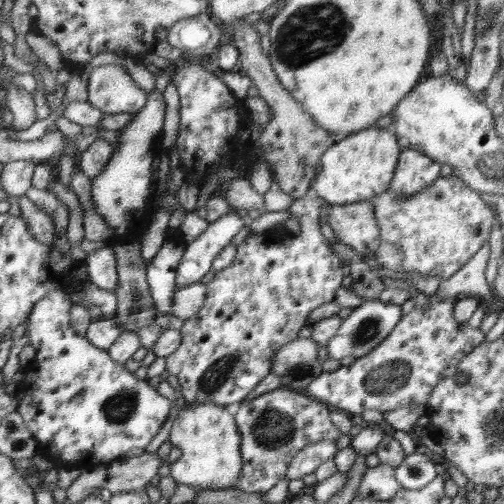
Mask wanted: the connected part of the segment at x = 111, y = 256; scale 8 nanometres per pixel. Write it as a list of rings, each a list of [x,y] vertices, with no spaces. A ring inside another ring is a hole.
[[[112,245],[90,251],[86,254],[86,268],[91,282],[104,290],[115,291],[121,287],[117,274],[117,252]]]

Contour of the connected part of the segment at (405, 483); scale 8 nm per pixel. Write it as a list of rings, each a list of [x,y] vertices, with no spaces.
[[[417,449],[396,468],[397,482],[407,490],[420,490],[432,483],[440,472],[434,462],[422,451]]]

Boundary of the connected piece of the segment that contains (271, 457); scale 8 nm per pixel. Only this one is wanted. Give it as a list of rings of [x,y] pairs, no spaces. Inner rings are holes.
[[[287,387],[256,395],[251,399],[240,401],[236,406],[237,426],[241,433],[241,454],[245,460],[241,481],[234,489],[246,493],[265,493],[272,489],[279,480],[288,473],[293,463],[294,454],[298,455],[302,448],[328,439],[338,440],[342,432],[330,422],[327,404],[310,400],[296,394]]]

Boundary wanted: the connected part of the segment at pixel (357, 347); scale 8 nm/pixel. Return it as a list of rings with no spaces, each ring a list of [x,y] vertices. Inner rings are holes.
[[[379,300],[366,301],[357,306],[352,313],[342,321],[338,332],[328,342],[327,347],[330,358],[342,360],[346,356],[352,356],[354,359],[368,356],[372,350],[381,344],[392,329],[402,318],[402,307],[397,304],[388,304]]]

